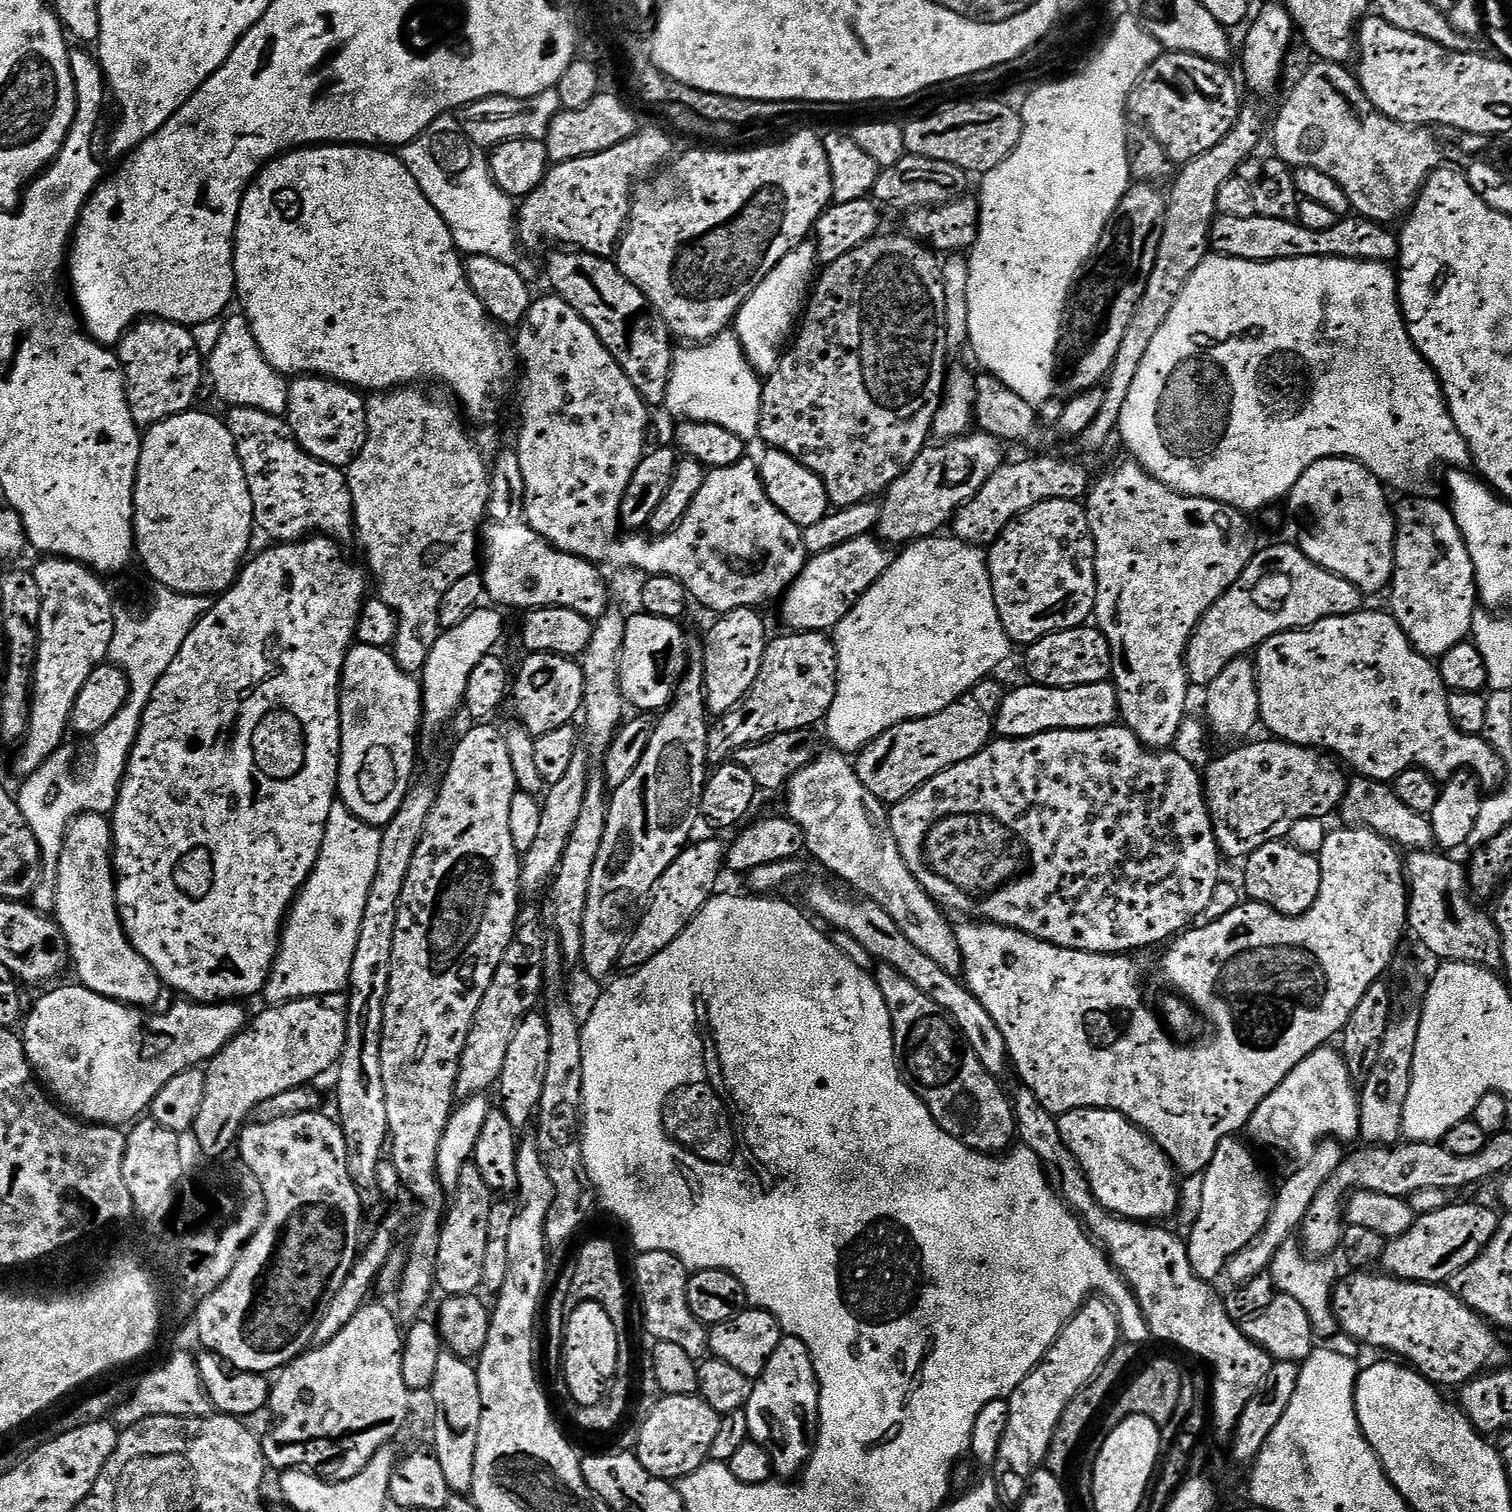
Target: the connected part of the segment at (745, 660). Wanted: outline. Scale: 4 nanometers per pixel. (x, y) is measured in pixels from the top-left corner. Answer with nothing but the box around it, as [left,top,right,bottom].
[702,608,770,717]

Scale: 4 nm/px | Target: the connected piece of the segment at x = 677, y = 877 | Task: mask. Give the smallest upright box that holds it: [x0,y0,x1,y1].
[619,840,726,969]

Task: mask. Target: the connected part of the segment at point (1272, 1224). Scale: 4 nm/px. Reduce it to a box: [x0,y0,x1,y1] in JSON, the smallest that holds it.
[1226,1140,1346,1285]

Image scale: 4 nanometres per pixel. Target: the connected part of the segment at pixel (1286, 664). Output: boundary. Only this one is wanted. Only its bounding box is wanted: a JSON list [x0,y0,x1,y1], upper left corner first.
[1254,610,1506,790]

